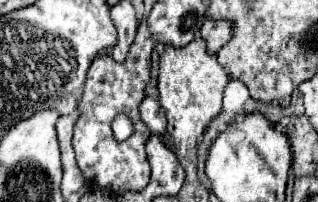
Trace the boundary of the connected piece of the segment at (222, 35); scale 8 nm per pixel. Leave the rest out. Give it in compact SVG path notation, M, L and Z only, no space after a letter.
M204 20L202 28L200 28L200 36L206 40L208 52L216 54L226 44L226 40L230 38L230 22L226 22L226 20L220 20L220 22Z

